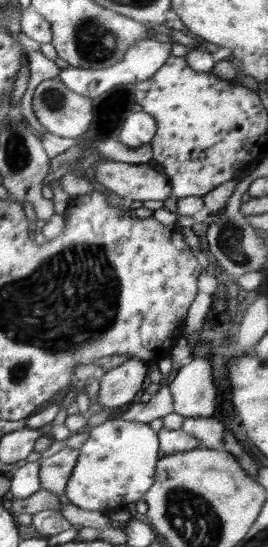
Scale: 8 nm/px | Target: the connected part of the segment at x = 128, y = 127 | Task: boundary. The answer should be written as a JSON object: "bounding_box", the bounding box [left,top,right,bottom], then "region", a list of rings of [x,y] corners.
{"bounding_box":[118,110,157,148],"region":[[[144,110],[130,114],[124,121],[118,140],[137,148],[149,144],[156,133],[157,123],[153,115]]]}

